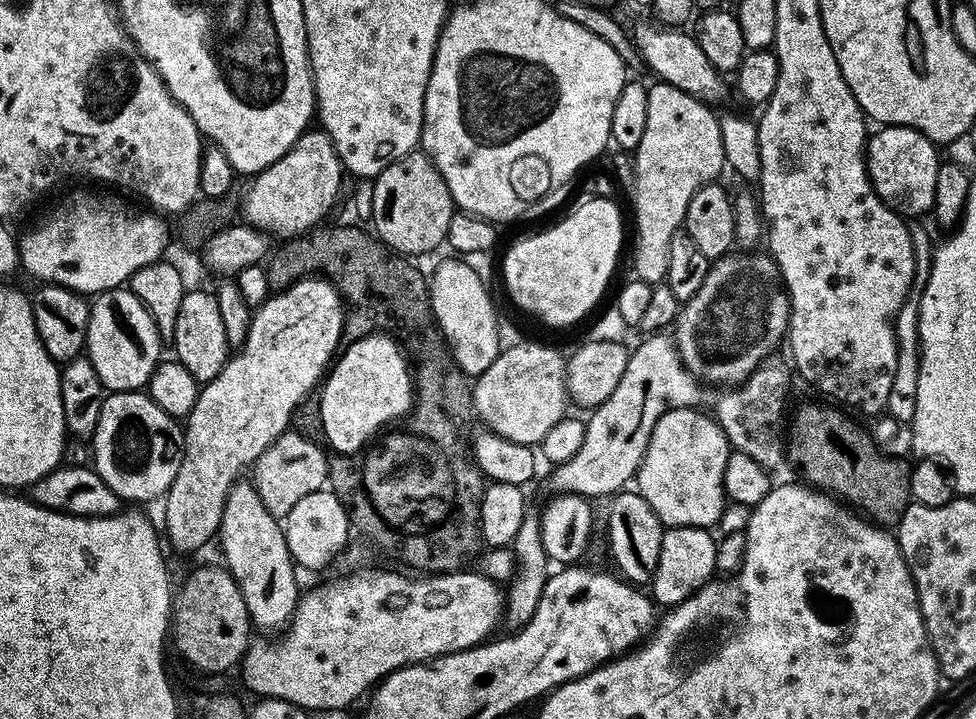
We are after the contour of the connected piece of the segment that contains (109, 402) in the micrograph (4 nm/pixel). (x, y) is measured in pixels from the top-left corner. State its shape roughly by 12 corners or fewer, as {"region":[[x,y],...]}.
{"region":[[143,391],[104,397],[95,472],[121,501],[167,496],[182,428]]}

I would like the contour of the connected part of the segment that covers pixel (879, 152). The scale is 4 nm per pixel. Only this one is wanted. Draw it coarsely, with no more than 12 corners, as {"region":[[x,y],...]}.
{"region":[[885,125],[866,142],[873,191],[911,218],[933,209],[937,145]]}

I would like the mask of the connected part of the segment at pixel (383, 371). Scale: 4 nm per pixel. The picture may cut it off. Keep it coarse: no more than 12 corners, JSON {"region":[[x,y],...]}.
{"region":[[388,334],[353,339],[319,389],[323,439],[359,453],[411,413],[414,372]]}

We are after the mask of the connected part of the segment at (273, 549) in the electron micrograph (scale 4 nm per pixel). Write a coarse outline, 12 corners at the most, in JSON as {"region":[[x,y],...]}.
{"region":[[247,479],[226,498],[223,563],[253,625],[287,629],[302,588],[281,521]]}

